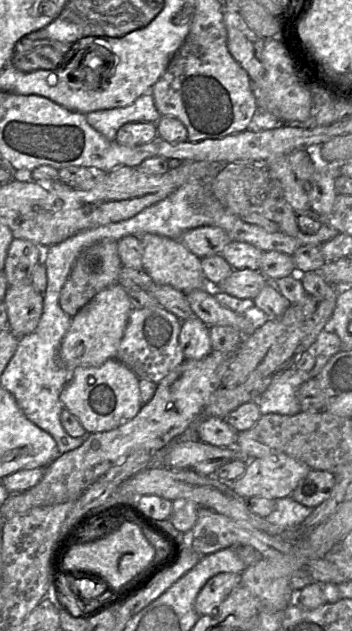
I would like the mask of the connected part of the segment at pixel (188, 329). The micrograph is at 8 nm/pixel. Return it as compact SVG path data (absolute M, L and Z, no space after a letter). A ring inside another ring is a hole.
M196 316L181 322L179 344L183 355L189 360L199 360L211 353L209 326Z

